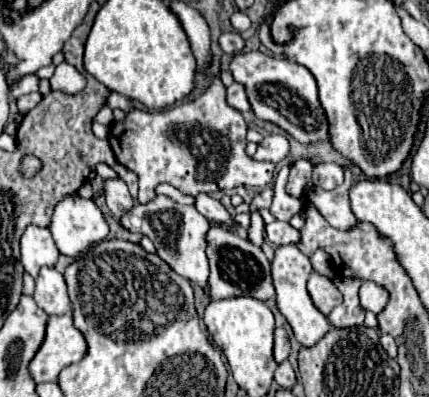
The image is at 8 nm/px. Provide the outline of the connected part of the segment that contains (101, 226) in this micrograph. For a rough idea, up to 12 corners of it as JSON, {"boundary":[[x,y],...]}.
{"boundary":[[78,194],[54,208],[50,232],[64,256],[108,236],[94,200]]}

